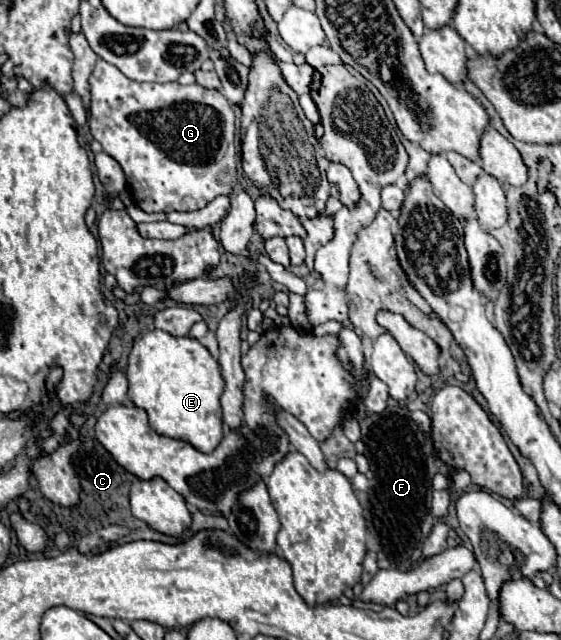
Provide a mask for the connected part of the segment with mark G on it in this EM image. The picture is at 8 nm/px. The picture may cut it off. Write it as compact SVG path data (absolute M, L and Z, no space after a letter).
M98 59L96 67L94 67L94 73L90 75L90 93L92 93L92 103L90 103L90 115L88 115L88 127L92 131L92 137L104 147L104 151L114 157L120 167L124 169L124 175L128 175L128 185L130 185L130 191L132 191L132 199L134 203L146 211L146 213L170 213L170 211L194 211L194 209L202 209L206 203L210 203L214 197L218 195L228 195L232 191L232 187L236 185L236 173L237 173L237 158L236 148L234 144L235 135L235 114L232 111L232 107L228 105L226 97L216 91L216 89L204 89L200 87L198 83L192 83L192 85L180 85L180 83L138 83L138 81L132 81L128 79L118 67L106 63L104 59Z

